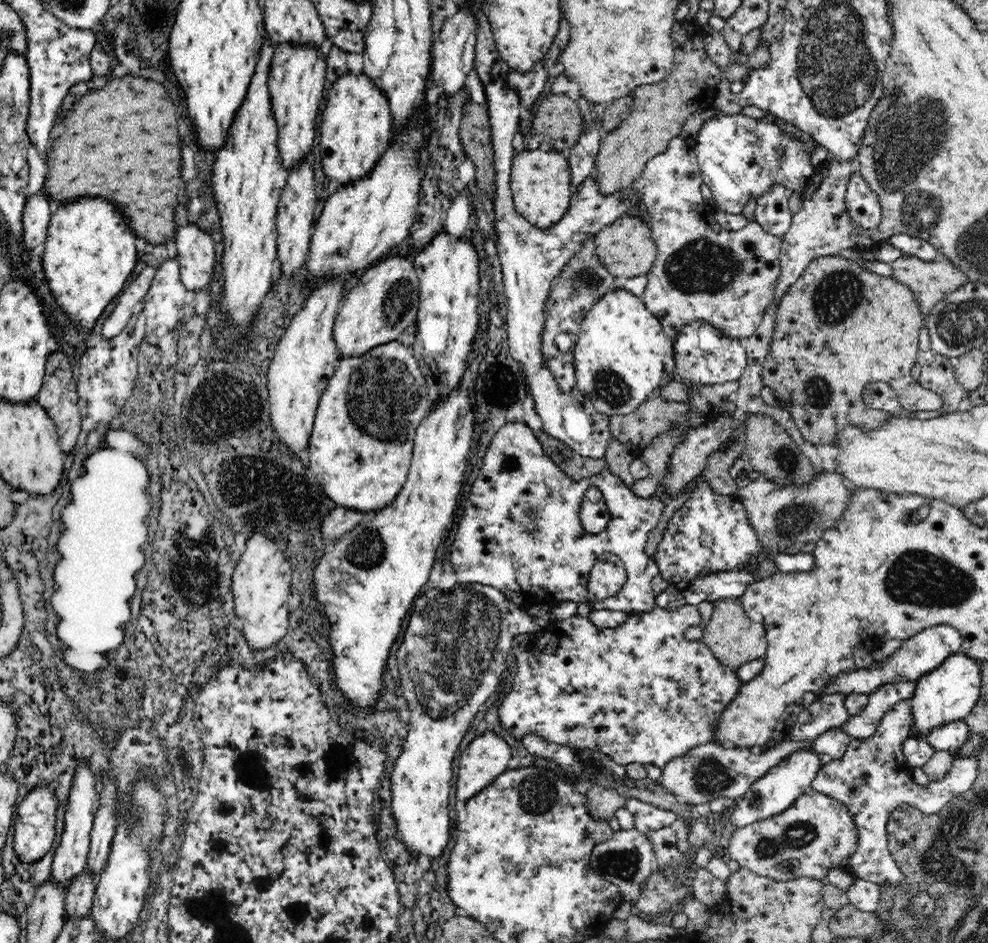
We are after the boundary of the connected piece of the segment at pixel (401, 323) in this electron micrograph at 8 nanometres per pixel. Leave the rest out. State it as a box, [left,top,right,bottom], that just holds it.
[332,257,419,358]

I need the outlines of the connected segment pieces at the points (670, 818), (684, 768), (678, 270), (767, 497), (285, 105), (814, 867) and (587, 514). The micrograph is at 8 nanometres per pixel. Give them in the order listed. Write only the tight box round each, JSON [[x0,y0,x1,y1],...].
[[624,798,678,835],[657,739,812,804],[628,136,782,348],[736,470,853,581],[268,44,327,170],[727,791,856,882],[580,489,610,534]]

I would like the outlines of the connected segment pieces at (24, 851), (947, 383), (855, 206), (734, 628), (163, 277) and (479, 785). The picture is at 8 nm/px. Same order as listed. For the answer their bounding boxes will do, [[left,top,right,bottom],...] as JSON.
[[13,785,59,869],[910,355,964,419],[847,173,882,228],[703,597,767,670],[143,259,188,344],[456,731,512,802]]

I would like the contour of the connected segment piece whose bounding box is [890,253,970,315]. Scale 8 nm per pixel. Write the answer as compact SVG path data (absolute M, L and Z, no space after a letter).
M904 253L900 258L893 259L892 277L901 284L904 284L908 289L912 290L916 302L922 314L929 314L934 304L940 300L944 300L950 293L964 287L970 281L969 278L948 258L940 257L935 261L924 261L918 259L914 255Z

